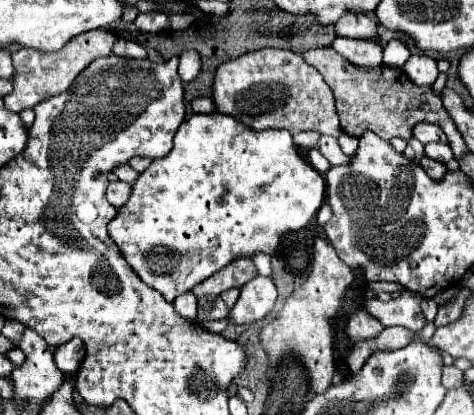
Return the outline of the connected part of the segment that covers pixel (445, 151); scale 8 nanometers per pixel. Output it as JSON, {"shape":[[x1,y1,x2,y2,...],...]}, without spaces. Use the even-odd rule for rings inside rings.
{"shape":[[427,142,425,144,425,156,447,164,453,158,453,150,447,142]]}

